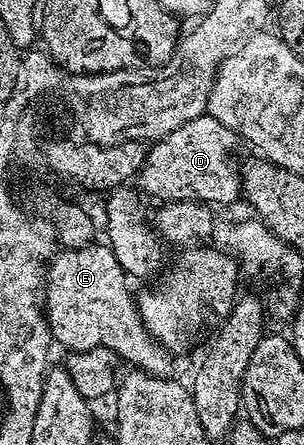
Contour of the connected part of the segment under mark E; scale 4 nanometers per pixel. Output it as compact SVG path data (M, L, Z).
M92 244L78 248L66 248L54 255L49 266L49 281L45 286L45 313L47 323L51 325L51 336L56 343L68 346L68 351L88 350L104 346L114 354L118 354L124 363L132 367L146 371L147 374L155 374L159 378L168 377L171 371L172 351L162 346L145 328L145 324L139 315L136 295L131 294L129 275L123 269L123 265L117 260L117 256L111 251L110 245Z

